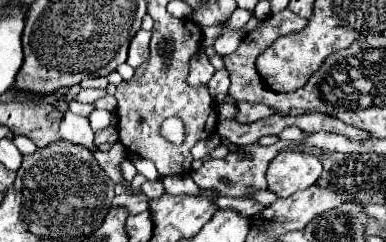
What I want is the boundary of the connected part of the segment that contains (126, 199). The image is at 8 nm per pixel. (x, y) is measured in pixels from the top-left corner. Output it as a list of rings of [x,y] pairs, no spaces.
[[[124,193],[124,195],[118,195],[116,201],[124,203],[124,207],[130,211],[130,215],[142,213],[146,209],[146,205],[148,205],[148,197],[144,193],[134,193],[134,195]]]

